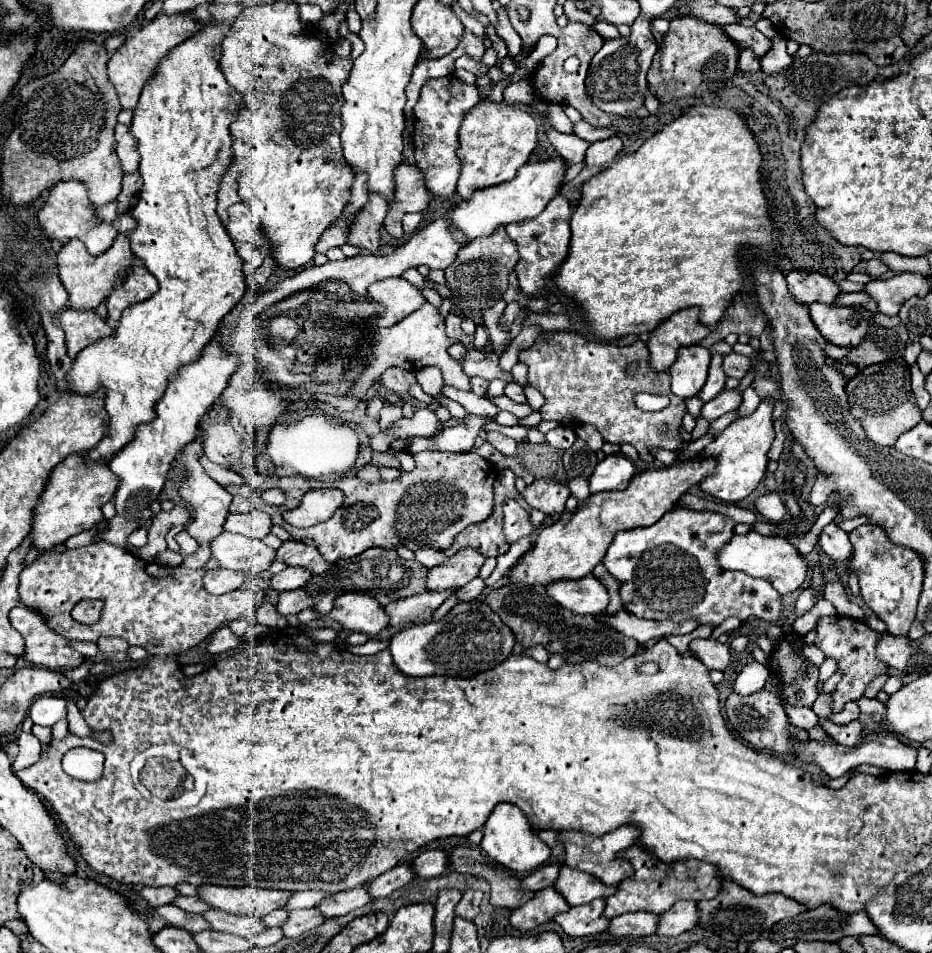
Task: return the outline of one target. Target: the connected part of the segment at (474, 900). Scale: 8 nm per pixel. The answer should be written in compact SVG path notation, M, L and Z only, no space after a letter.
M473 889L465 891L463 897L461 897L461 901L455 907L455 913L459 917L467 917L469 921L473 921L475 915L479 913L479 899L481 899L481 895L477 891L473 891Z

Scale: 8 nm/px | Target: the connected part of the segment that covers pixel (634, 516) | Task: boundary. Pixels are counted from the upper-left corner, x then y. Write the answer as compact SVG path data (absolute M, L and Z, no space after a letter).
M691 459L685 463L675 463L671 467L647 469L637 473L627 489L623 491L603 491L589 495L585 499L585 507L577 507L567 519L565 513L559 521L545 527L535 545L509 569L509 579L513 583L527 585L551 585L561 579L583 579L593 567L603 561L607 547L611 545L617 531L629 531L637 527L649 527L657 519L661 519L669 509L673 509L679 497L705 477L713 473L713 461Z

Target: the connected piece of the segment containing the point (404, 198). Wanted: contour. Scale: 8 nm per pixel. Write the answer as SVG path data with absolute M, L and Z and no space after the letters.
M407 163L397 165L393 171L393 181L395 181L395 193L389 203L383 227L389 231L389 235L403 237L403 227L401 227L403 215L413 211L425 211L433 195L425 189L421 171L415 165Z

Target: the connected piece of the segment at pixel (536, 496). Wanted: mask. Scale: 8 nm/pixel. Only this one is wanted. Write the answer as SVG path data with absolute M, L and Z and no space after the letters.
M541 479L541 481L535 481L533 485L529 485L527 489L523 489L521 495L529 507L539 509L545 515L557 515L557 513L565 511L565 501L571 493L565 483Z

